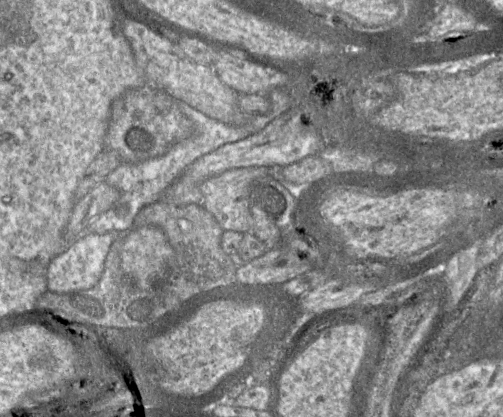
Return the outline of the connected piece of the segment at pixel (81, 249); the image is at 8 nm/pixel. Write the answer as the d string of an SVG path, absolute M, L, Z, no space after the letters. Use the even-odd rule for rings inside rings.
M88 234L68 244L51 259L46 268L47 290L55 293L72 293L94 287L103 272L104 262L112 243L121 240L125 234Z

